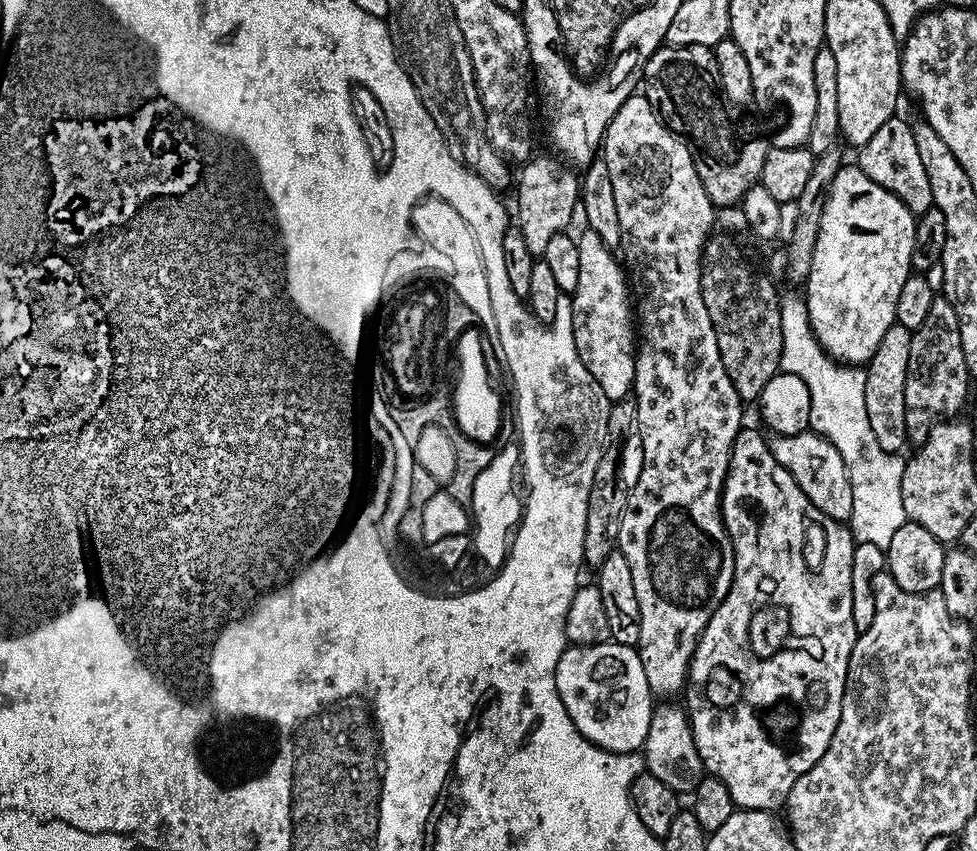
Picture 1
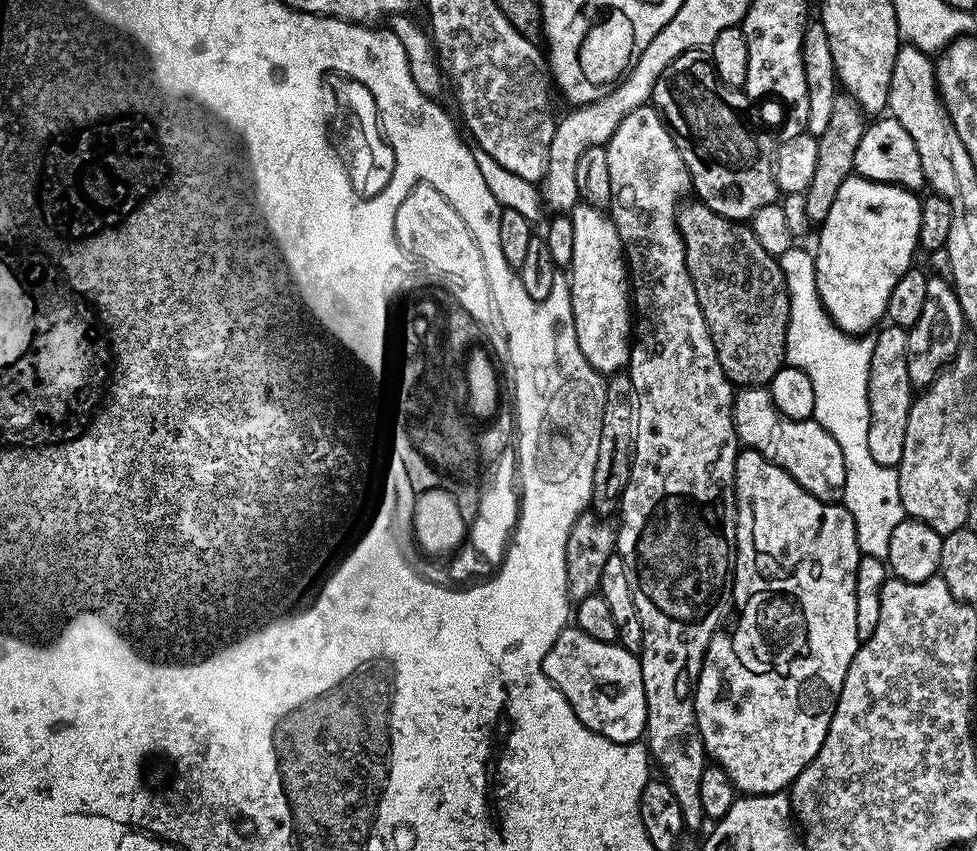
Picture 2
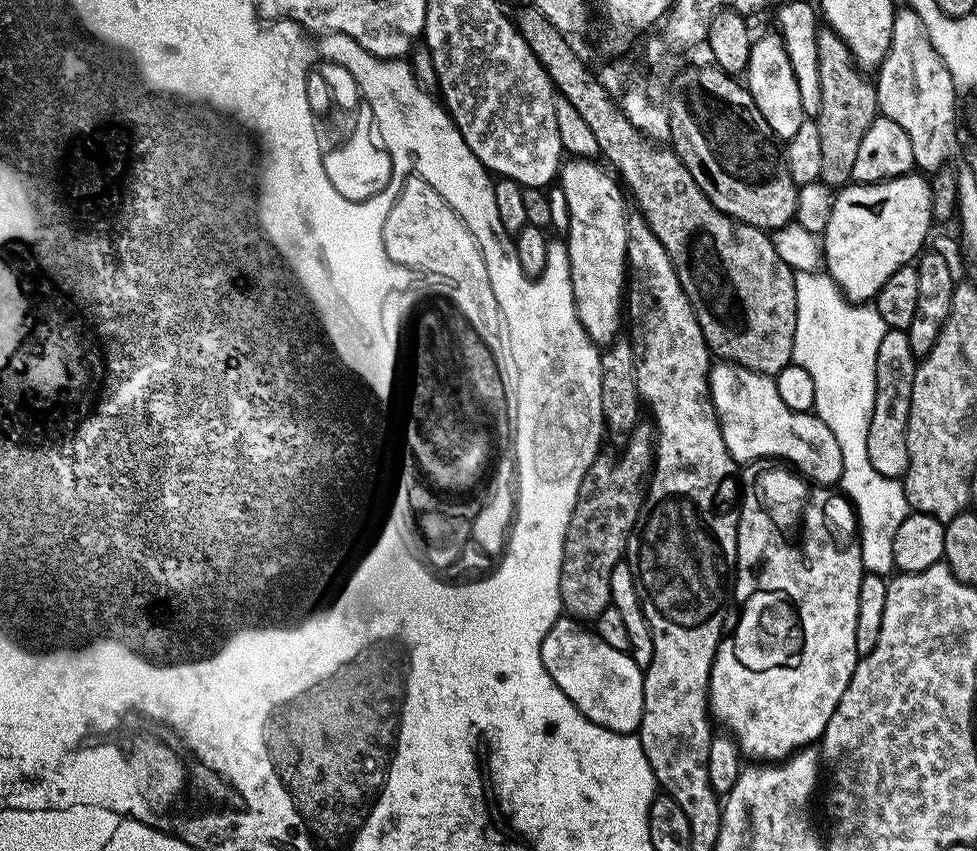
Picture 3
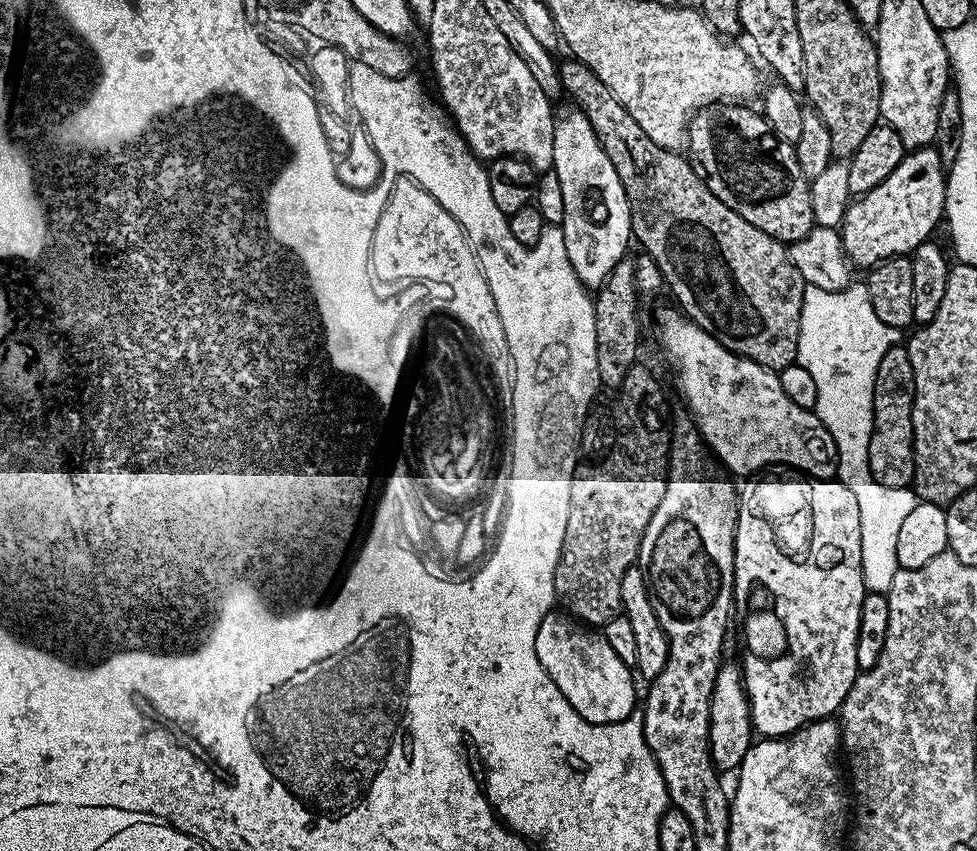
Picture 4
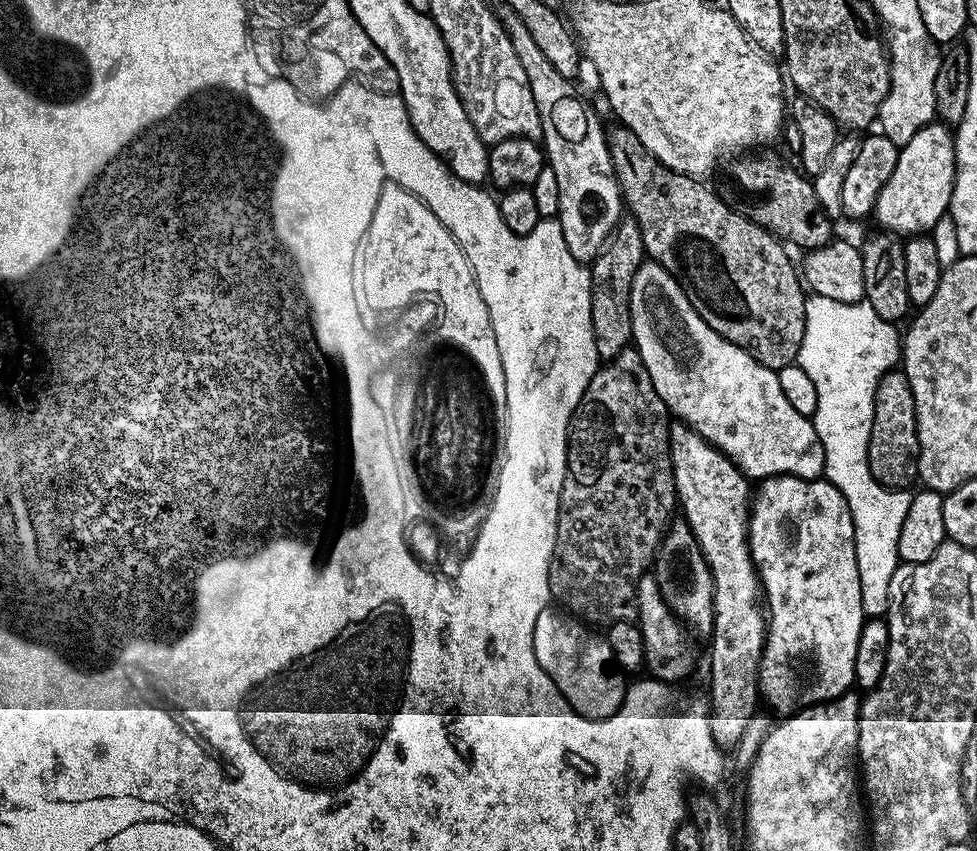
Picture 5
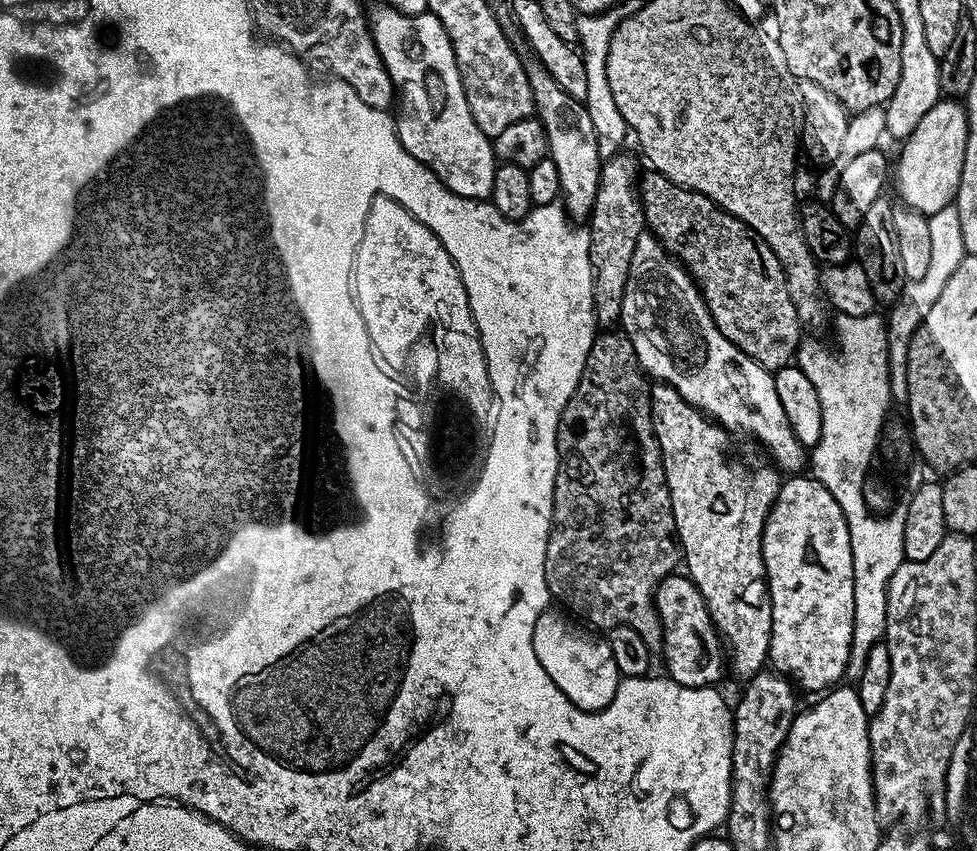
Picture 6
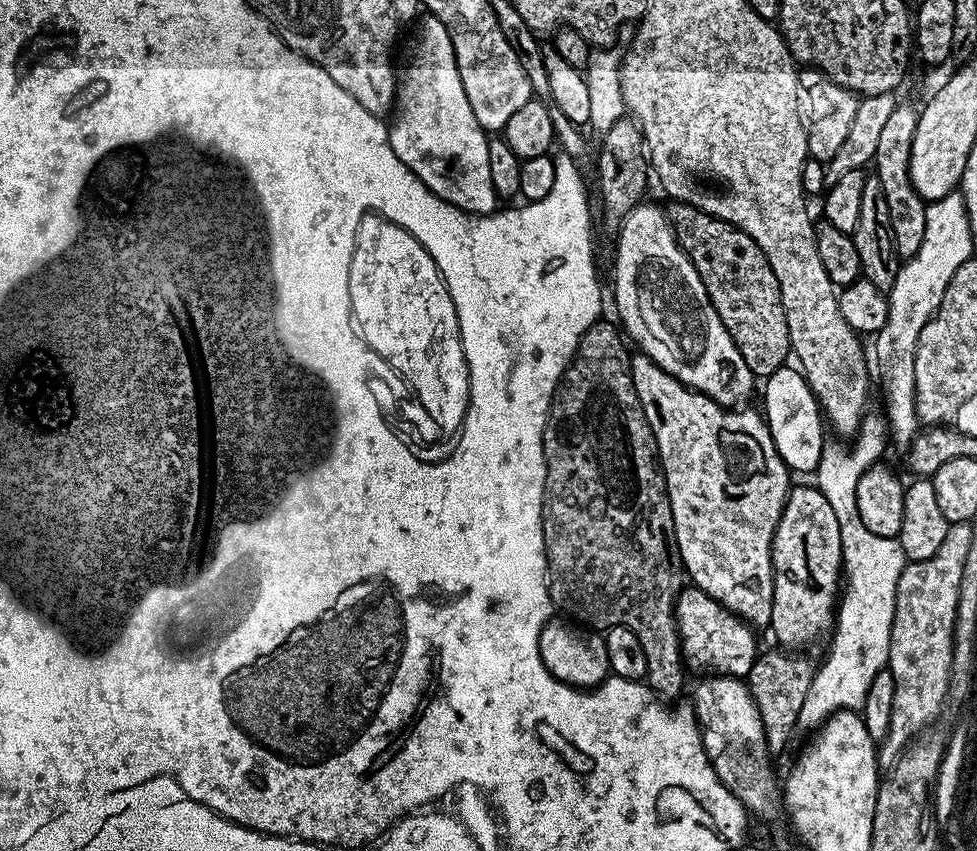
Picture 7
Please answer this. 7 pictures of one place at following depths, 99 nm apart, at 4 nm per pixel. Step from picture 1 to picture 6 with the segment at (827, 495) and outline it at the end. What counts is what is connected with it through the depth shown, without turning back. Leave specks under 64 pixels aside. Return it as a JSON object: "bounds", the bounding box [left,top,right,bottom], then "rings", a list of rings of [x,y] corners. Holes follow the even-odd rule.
{"bounds":[620,234,806,474],"rings":[[[645,234],[638,238],[638,242],[634,246],[634,254],[630,257],[630,278],[626,278],[626,294],[622,298],[622,314],[620,315],[620,324],[622,325],[622,331],[625,336],[630,338],[630,342],[635,345],[642,345],[648,352],[643,350],[637,351],[636,357],[638,362],[643,367],[645,373],[653,381],[666,383],[671,385],[672,388],[678,390],[682,395],[684,401],[690,402],[700,412],[708,416],[709,419],[713,419],[721,427],[729,430],[737,430],[740,428],[744,432],[748,432],[757,438],[768,448],[766,449],[767,455],[774,461],[775,467],[784,474],[796,474],[801,471],[800,468],[805,467],[806,464],[806,449],[804,445],[793,434],[792,427],[789,424],[789,420],[786,418],[785,411],[782,407],[781,399],[778,396],[775,375],[767,368],[754,362],[750,359],[745,352],[738,350],[736,344],[730,342],[724,335],[718,330],[717,324],[714,322],[714,318],[708,312],[708,307],[704,305],[704,297],[700,295],[700,289],[696,287],[696,281],[691,276],[687,275],[684,270],[683,264],[677,262],[673,257],[669,256],[667,250],[660,244],[660,241],[651,234]]]}

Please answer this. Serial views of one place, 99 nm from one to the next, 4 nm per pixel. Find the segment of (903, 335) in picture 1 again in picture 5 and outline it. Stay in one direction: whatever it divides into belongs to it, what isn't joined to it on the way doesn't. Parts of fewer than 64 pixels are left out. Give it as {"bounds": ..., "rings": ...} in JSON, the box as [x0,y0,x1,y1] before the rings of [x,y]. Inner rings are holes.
{"bounds":[867,370,919,490],"rings":[[[889,370],[878,382],[878,390],[874,394],[874,422],[867,446],[868,469],[884,488],[906,490],[917,481],[919,457],[918,422],[910,382],[903,370]]]}

